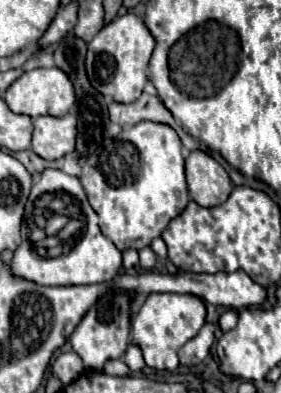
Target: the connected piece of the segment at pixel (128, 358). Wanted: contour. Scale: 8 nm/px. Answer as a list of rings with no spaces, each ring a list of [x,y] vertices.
[[[131,344],[131,346],[127,348],[127,352],[125,352],[123,360],[125,360],[125,364],[127,364],[127,366],[129,366],[133,372],[143,370],[143,366],[145,366],[143,352],[141,352],[141,348],[137,348],[137,344]]]

